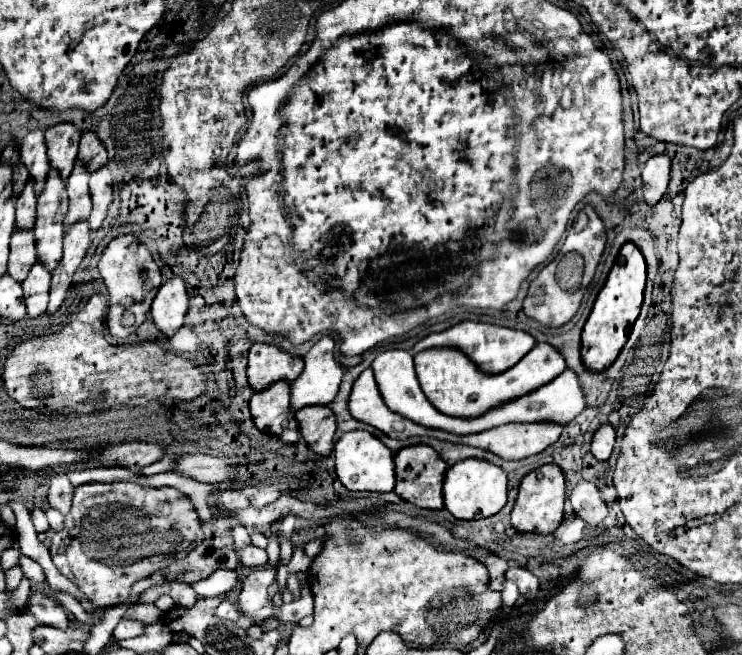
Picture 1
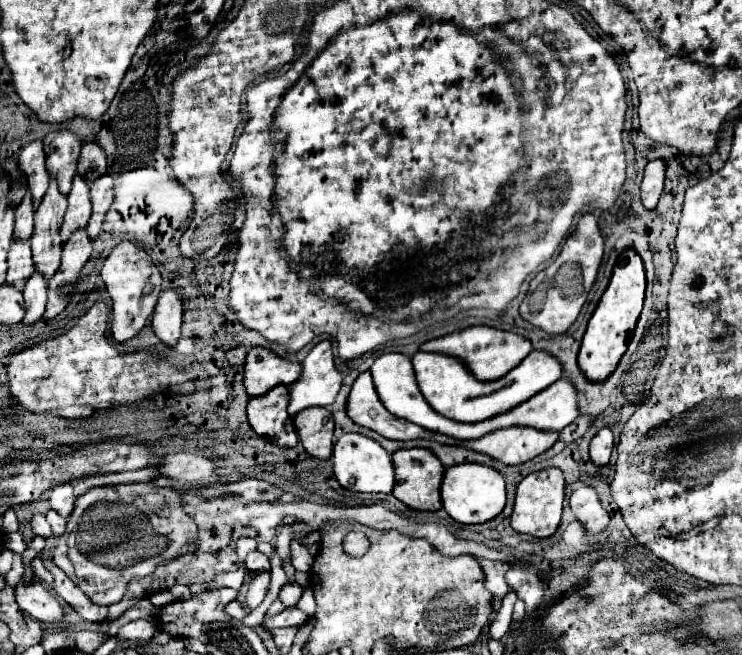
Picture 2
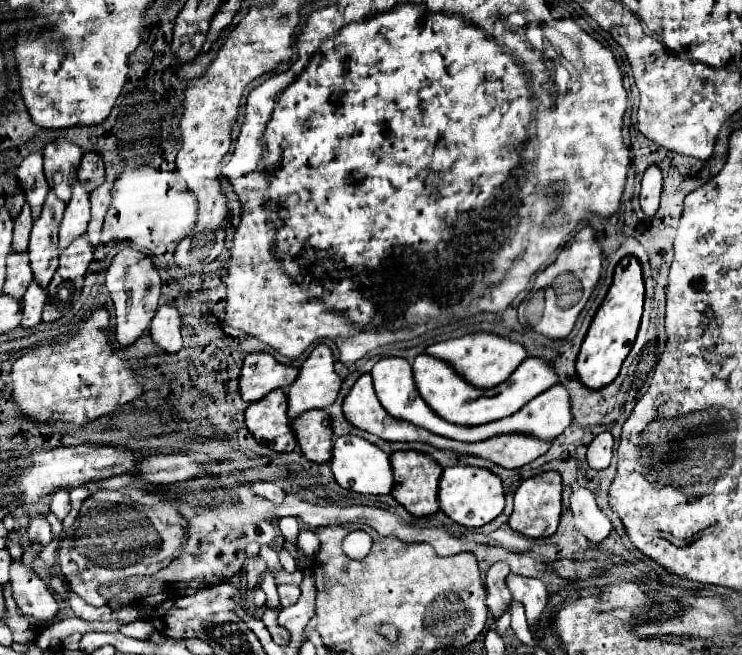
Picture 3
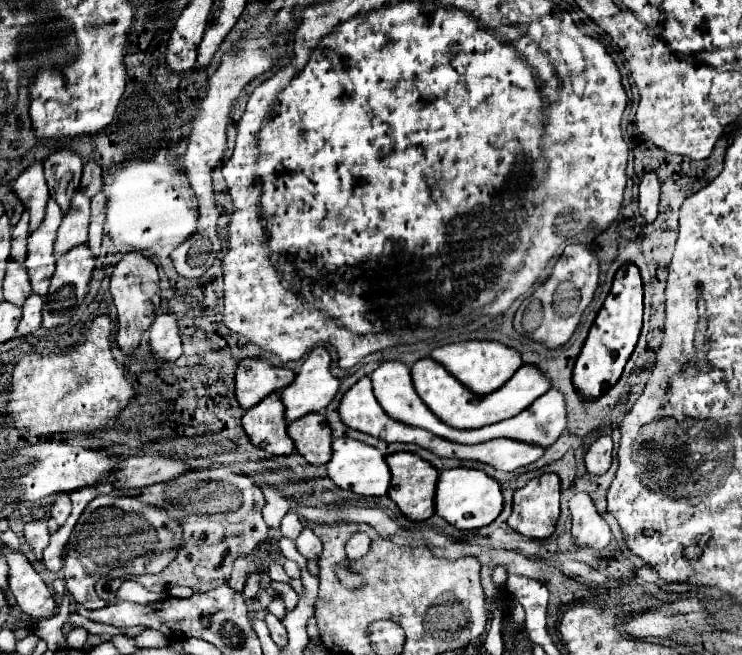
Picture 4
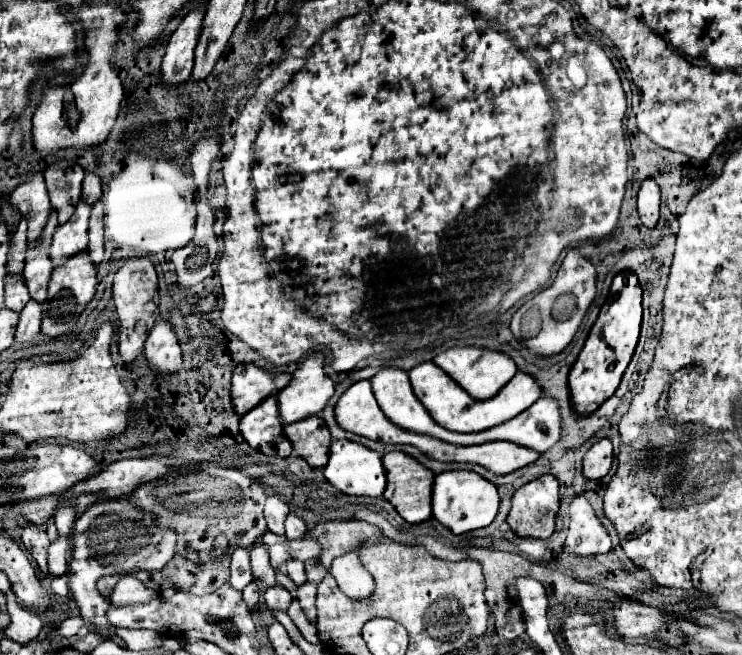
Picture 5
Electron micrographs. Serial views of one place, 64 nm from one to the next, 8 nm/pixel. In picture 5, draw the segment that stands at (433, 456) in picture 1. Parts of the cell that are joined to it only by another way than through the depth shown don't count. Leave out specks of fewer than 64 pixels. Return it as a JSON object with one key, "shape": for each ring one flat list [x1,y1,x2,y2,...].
{"shape":[[404,452,384,454,382,462,386,466,386,476,388,476,384,498,410,524,418,524,418,522,428,520,432,516,432,484,434,484,434,476,436,474,432,470,428,470,426,466,422,466,416,458,408,456]]}

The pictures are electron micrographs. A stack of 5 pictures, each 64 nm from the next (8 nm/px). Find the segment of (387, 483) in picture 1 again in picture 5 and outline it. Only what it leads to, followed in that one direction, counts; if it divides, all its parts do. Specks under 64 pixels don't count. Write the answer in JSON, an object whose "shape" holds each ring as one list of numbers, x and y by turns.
{"shape":[[334,440,330,446,330,460,324,466,326,480,344,494,354,496,382,496,386,488,386,470,378,452,352,442,352,440]]}

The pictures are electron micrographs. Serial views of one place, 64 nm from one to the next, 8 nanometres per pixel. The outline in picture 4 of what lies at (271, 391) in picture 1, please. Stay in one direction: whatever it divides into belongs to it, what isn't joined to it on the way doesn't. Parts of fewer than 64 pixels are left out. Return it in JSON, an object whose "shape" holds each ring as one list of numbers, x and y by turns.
{"shape":[[272,392,254,408,246,410,246,414,242,416,242,426,250,442,264,448,268,454,280,456,294,452,294,442,286,432,284,404,278,392]]}

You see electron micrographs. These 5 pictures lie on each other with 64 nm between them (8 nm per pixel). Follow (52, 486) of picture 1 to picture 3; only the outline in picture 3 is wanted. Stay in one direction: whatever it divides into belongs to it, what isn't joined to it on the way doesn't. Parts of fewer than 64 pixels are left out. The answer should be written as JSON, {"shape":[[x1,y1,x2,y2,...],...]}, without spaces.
{"shape":[[58,488,56,492,52,492,50,512,54,512,60,520,64,516,68,516,68,512,70,512,70,490,68,488]]}

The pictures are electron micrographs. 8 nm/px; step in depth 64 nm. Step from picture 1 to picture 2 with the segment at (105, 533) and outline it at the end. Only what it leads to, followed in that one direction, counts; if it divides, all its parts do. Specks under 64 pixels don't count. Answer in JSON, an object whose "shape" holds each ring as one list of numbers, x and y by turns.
{"shape":[[152,484,90,488,76,498,68,526,88,526,88,530,74,530,58,536,52,560,94,604,120,602,132,578,148,576,160,564,182,556,194,536,198,536,194,518,184,512,180,492]]}

